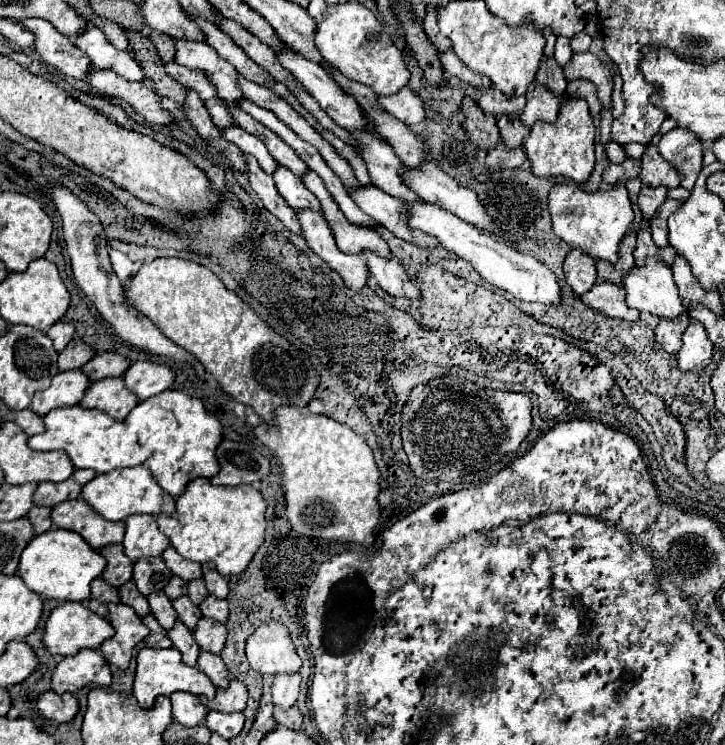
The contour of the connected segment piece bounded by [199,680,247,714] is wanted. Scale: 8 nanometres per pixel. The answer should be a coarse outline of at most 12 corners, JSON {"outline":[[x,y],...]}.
{"outline":[[231,680],[227,690],[217,690],[213,700],[199,698],[217,712],[243,712],[247,688]]}

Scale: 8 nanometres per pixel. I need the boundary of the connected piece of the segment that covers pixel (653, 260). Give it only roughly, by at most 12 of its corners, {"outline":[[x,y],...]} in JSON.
{"outline":[[657,256],[623,278],[625,302],[659,318],[683,312],[671,268]]}

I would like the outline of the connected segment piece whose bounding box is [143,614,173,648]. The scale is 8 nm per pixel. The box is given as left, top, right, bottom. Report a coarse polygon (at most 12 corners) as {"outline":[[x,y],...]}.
{"outline":[[145,616],[143,624],[151,630],[145,638],[145,646],[171,648],[167,632],[155,620]]}

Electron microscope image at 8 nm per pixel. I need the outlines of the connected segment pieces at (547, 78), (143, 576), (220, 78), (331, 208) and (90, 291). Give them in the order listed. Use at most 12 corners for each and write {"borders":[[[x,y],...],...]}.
{"borders":[[[543,54],[535,80],[563,96],[567,80],[555,58]],[[161,556],[141,558],[133,582],[143,596],[163,590],[173,572]],[[175,40],[177,64],[203,70],[227,104],[243,100],[239,72],[205,42]],[[315,172],[303,182],[319,198],[341,252],[391,258],[375,230],[355,226],[339,212]],[[49,182],[73,278],[125,342],[185,360],[111,268],[101,220]]]}

